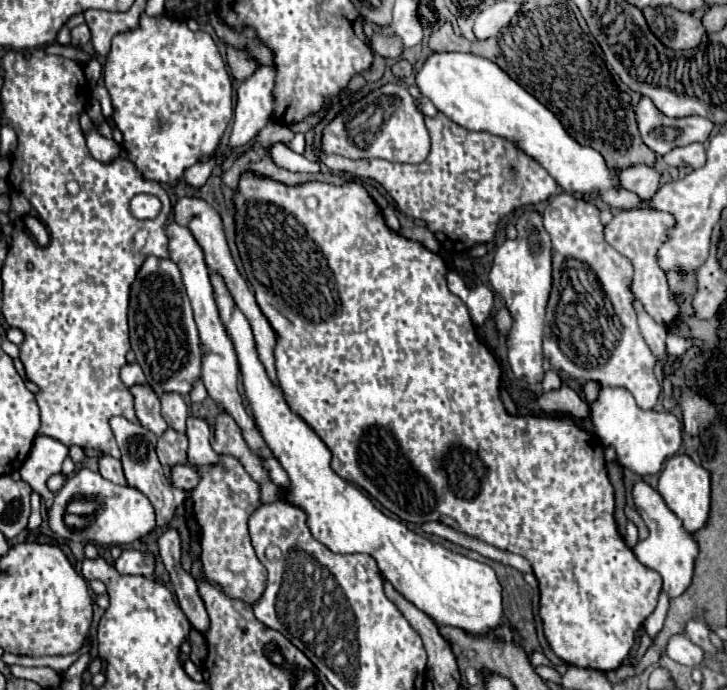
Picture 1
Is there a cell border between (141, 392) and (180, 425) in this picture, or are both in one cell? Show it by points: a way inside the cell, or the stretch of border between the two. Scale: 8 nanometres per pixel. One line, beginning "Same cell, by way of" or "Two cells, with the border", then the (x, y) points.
Two cells, with the border (159, 395), (162, 416), (166, 419), (168, 427)

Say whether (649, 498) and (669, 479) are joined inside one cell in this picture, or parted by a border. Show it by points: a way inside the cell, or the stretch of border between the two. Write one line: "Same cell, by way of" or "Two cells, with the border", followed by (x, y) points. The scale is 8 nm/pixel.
Two cells, with the border (657, 490), (664, 499), (664, 502), (666, 502), (666, 506), (682, 521), (682, 526), (692, 534)

